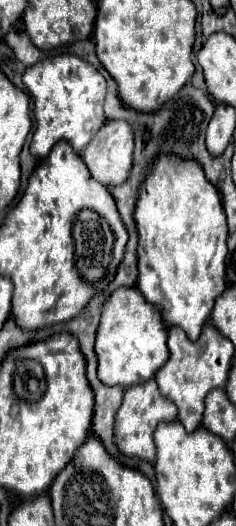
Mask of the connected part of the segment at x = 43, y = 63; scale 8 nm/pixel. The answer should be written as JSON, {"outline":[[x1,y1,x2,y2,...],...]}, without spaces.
{"outline":[[60,54,36,62,34,66,26,68,22,82,26,84,28,94,34,100,36,132,30,152,38,158,46,158,52,146,60,140,68,140,68,144,72,144,76,152,82,152,106,122,102,112,106,98,106,80,94,66,80,60,76,54]]}

